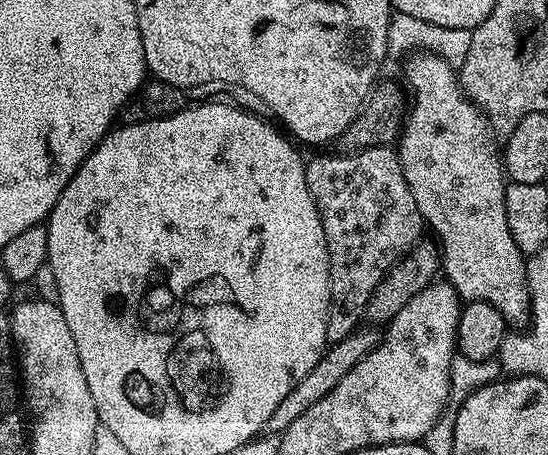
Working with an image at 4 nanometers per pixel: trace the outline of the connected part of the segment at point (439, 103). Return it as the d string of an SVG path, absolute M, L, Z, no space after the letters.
M419 51L411 55L405 61L406 69L402 76L406 79L404 83L405 91L408 93L408 111L402 126L402 134L396 144L398 161L404 170L404 178L408 182L408 190L412 190L412 198L416 198L416 206L420 210L425 227L435 232L436 243L440 249L440 268L445 279L454 287L459 297L463 301L479 300L488 302L500 310L500 314L505 318L507 325L526 326L530 322L530 291L528 290L528 278L526 277L527 257L522 255L522 251L516 246L514 236L510 233L508 226L508 210L506 209L506 185L508 177L502 166L502 152L500 151L500 140L494 131L494 127L488 122L480 108L477 108L471 100L466 99L466 92L462 88L462 81L459 73L448 62L444 62L439 56L432 52Z

